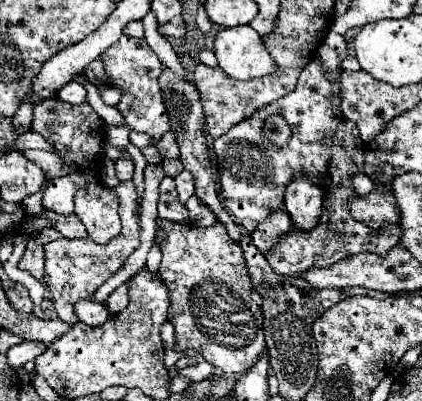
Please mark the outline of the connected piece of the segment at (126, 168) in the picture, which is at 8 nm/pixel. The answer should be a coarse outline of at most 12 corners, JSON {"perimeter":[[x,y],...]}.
{"perimeter":[[130,159],[116,161],[116,177],[130,181],[134,165]]}

